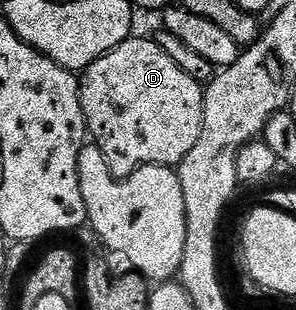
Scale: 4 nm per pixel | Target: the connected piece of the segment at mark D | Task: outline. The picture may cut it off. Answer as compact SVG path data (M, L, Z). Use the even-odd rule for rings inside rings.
M131 38L104 54L91 68L81 73L78 93L89 139L104 154L104 162L108 162L108 170L115 180L127 180L137 168L145 168L148 164L177 166L188 150L196 146L196 138L200 138L204 118L203 85L172 62L157 39Z

